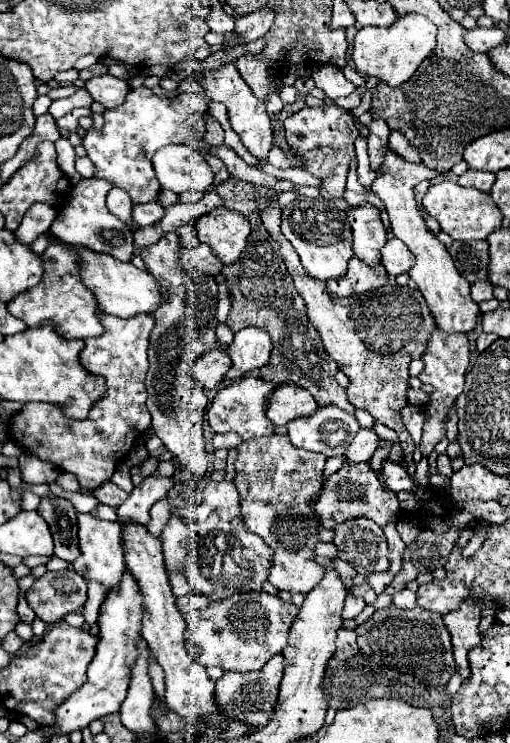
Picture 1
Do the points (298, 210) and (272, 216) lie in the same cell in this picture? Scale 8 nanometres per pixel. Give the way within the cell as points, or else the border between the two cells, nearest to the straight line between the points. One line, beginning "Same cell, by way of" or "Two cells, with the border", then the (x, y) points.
Two cells, with the border (281, 208), (282, 234), (294, 247), (304, 270), (312, 278), (326, 282)

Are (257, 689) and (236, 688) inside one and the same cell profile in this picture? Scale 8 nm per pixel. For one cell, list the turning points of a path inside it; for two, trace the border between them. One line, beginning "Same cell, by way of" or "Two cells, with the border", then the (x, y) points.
Same cell, by way of (244, 695), (238, 693)

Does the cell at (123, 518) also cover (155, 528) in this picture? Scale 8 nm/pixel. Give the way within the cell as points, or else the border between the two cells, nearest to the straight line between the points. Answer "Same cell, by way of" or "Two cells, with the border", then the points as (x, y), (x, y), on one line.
Two cells, with the border (147, 527), (150, 521), (150, 510), (152, 509), (152, 506), (158, 500), (161, 500), (161, 497), (167, 497)

